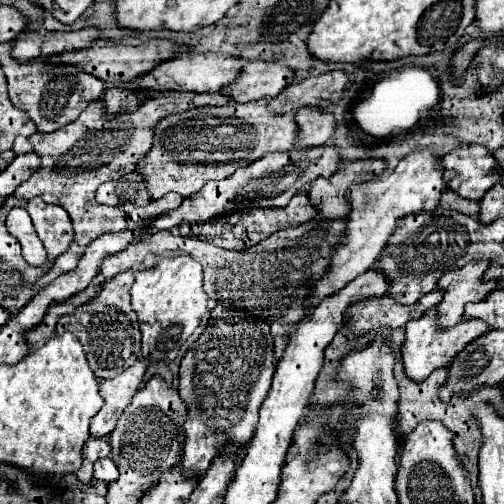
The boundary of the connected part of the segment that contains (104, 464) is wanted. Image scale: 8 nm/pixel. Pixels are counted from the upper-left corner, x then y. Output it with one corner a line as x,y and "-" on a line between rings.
108,457
108,459
96,461
96,467
94,467
94,479
112,483
112,481
116,481
116,477
118,477
118,469
116,469
116,465
114,465
114,461
112,461
110,457

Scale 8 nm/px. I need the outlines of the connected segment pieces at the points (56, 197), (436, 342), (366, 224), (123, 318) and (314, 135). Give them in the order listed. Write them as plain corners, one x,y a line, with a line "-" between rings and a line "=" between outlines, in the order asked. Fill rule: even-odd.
166,91
156,99
148,99
134,113
120,113
118,117
110,117
102,111
102,103
90,103
76,121
52,131
52,133
34,133
30,143
34,151
40,155
42,163
38,171
32,173
30,179
18,185
14,195
18,199
32,199
40,195
48,199
48,203
62,205
70,215
74,229
74,247
84,249
96,237
104,233
118,233
126,229
126,215
116,207
96,202
95,193
100,183
108,179
120,179
122,175
136,169
138,159
152,145
152,129
156,121
168,117
172,113
182,113
190,107
202,105
228,105
232,99
224,93
180,93
-
100,165
100,167
96,167
=
432,307
428,313
424,313
424,317
412,319
406,323
406,341
402,345
402,359
404,359
406,375
414,381
424,381
434,369
448,365
468,343
472,343
476,337
484,333
488,333
488,325
484,325
484,321
480,319
462,319
452,329
440,329
436,307
=
418,147
410,151
396,169
388,171
388,175
380,175
376,181
352,185
348,193
352,211
348,213
346,239
336,249
336,255
332,257
332,269
316,285
312,297
308,299
308,305
316,307
322,297
336,293
346,285
346,281
352,281
360,273
370,269
378,255
384,251
390,235
394,235
394,231
398,229
402,217
422,211
434,211
444,191
444,169
440,169
440,159
434,155
432,147
=
132,271
112,277
112,281
106,281
100,285
100,293
92,301
80,305
74,313
60,317
56,325
58,335
62,335
64,331
70,331
82,341
90,369
100,379
114,377
116,373
130,367
132,361
140,357
140,335
142,333
140,333
140,321
134,309
130,307
132,283
134,283
=
300,107
296,113
296,123
300,127
300,141
296,147
300,149
328,143
336,129
334,115
316,107

